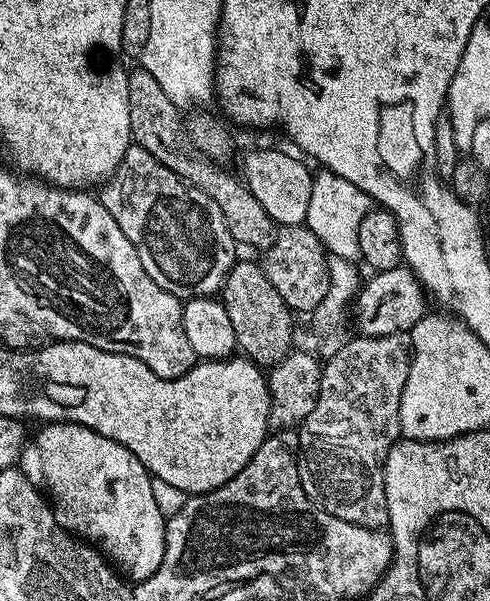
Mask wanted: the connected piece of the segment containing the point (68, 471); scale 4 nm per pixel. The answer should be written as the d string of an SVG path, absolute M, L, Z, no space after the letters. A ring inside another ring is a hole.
M46 423L39 427L42 428L35 435L33 432L23 444L22 455L17 461L17 466L24 473L24 477L28 477L28 481L32 481L32 485L38 488L52 504L58 517L58 524L65 531L70 532L71 535L97 548L119 572L125 573L131 580L141 581L152 577L152 573L156 573L156 569L160 569L160 561L164 557L167 516L160 513L160 505L156 505L156 497L152 497L152 476L150 472L144 469L144 465L140 465L140 461L134 454L128 449L124 449L124 445L120 445L116 441L112 441L108 437L104 437L100 433L88 429L84 425L80 425L79 423Z

